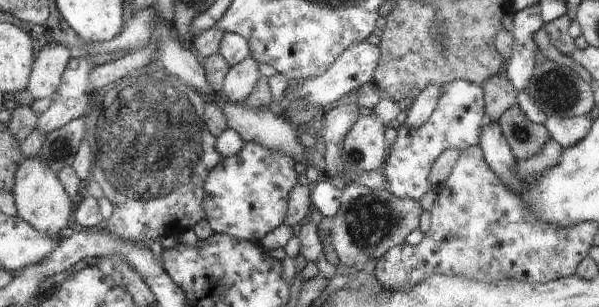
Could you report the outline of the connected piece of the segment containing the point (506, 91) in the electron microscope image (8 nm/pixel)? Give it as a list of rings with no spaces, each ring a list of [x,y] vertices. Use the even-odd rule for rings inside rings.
[[[500,73],[481,85],[484,90],[484,100],[487,102],[487,120],[498,123],[500,117],[517,102],[515,98],[518,90],[511,84],[507,76]]]

